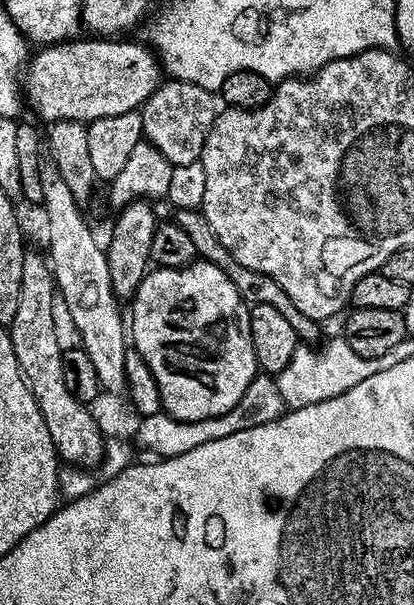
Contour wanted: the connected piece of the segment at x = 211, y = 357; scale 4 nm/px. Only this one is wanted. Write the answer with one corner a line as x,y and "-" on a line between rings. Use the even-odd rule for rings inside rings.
195,259
177,269
155,267
136,290
129,315
129,341
149,363
163,404
162,412
179,421
201,421
227,413
246,393
257,374
249,305
214,263

